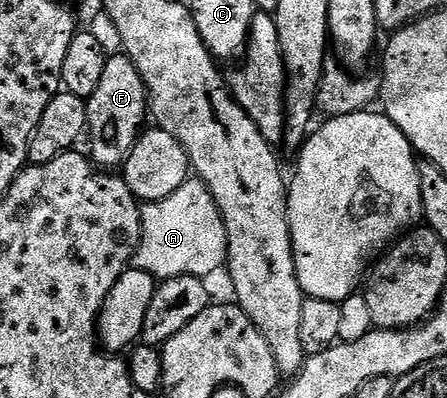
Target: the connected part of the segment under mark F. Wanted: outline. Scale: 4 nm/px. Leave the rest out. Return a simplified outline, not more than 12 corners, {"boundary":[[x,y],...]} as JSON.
{"boundary":[[111,55],[86,100],[88,155],[123,167],[148,120],[146,87]]}

